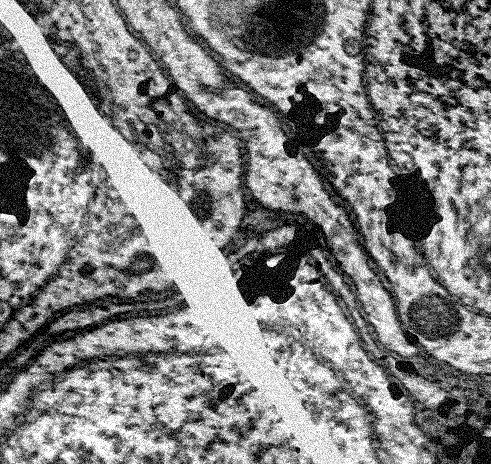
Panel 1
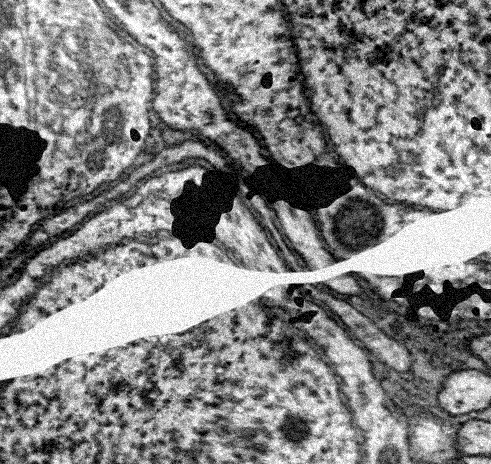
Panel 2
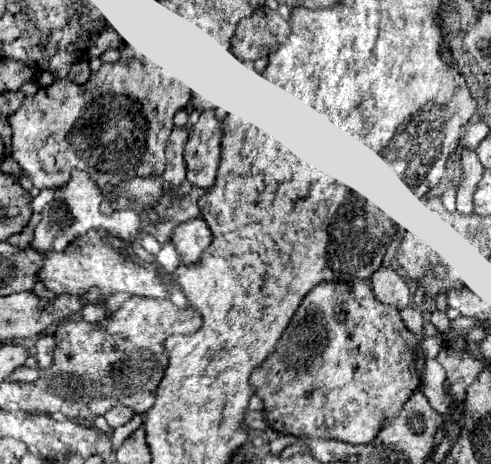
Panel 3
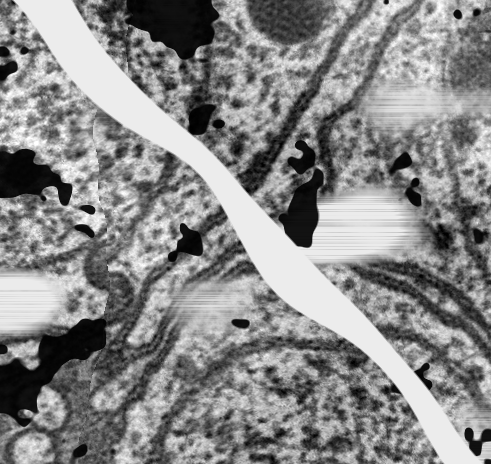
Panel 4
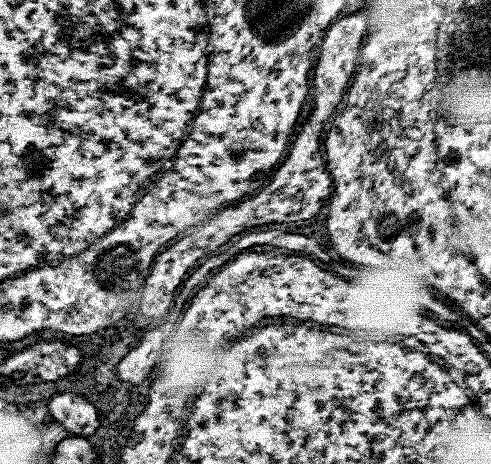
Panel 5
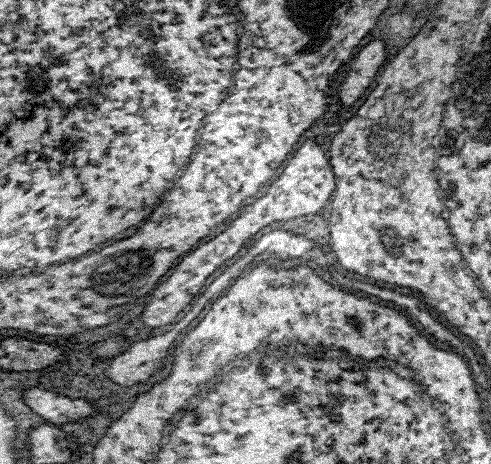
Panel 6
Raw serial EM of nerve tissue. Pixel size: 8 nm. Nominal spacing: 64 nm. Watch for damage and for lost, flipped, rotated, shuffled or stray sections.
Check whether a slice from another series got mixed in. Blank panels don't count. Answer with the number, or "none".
3

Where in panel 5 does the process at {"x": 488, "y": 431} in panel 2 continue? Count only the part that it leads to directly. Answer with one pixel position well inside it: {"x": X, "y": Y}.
{"x": 72, "y": 457}

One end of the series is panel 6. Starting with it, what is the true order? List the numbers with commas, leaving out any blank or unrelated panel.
6, 5, 4, 1, 2

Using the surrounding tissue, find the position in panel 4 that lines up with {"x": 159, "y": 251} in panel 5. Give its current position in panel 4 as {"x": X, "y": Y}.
{"x": 151, "y": 280}

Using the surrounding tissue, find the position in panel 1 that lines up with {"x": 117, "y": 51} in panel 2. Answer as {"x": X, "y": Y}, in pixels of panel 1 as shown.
{"x": 198, "y": 132}

